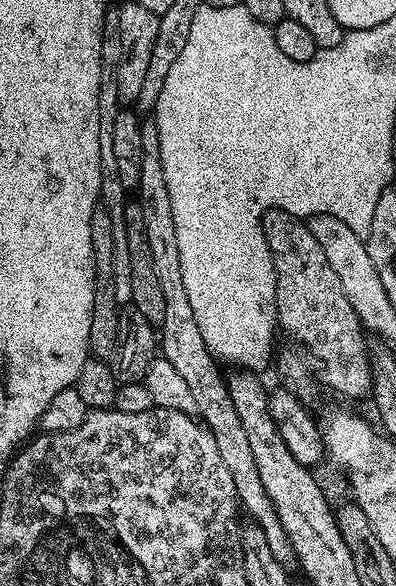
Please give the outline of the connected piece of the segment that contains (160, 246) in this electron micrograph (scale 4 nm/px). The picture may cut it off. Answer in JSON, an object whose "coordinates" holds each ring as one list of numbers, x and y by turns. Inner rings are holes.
{"coordinates":[[153,121,141,123,141,168,135,194,137,194,136,202,140,203,143,209,143,225,147,229,147,249,151,249,151,265,155,269,159,289,163,289,165,298,163,321,159,325,160,354,167,361,171,361,171,365,175,365,175,369,183,376,183,382,191,388,191,398,195,401,197,415,211,433,211,437,215,437,219,457,223,461,223,466,227,468,227,473,231,473,231,481,235,481,237,502,243,508,244,514,246,511,253,518,250,520,255,526,263,529,263,537,267,537,271,553,275,553,275,557,279,560,288,560,291,552,287,533,283,531,275,507,263,489,247,434,229,396,226,378,217,369,218,360,203,341,203,333,199,333,199,324,195,322,195,313,191,313,191,301,187,301,187,288,183,286,183,269,179,269,179,240,175,237,171,193,167,193,167,181,163,178,163,163,159,157,159,129]]}

